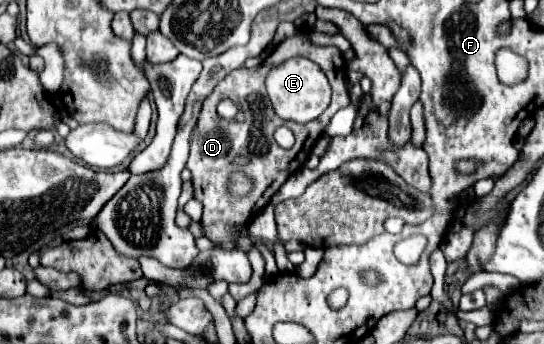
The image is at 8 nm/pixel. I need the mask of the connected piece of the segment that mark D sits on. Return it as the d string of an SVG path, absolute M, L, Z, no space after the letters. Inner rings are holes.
M292 36L284 42L280 42L276 46L276 50L260 66L232 70L222 82L218 82L214 92L202 104L196 128L194 128L192 138L190 138L190 158L186 162L186 168L192 172L194 198L204 204L202 226L204 226L206 236L212 242L216 242L220 248L230 250L234 236L240 232L240 230L232 230L232 228L238 228L244 222L248 222L250 216L254 216L258 210L262 210L270 202L274 192L278 192L278 188L288 180L288 176L292 176L302 166L302 162L308 160L310 148L322 136L330 118L340 108L346 108L348 104L350 104L350 96L348 96L348 90L346 90L346 62L344 62L342 52L336 50L336 48L312 46L302 36ZM292 56L312 56L312 60L324 70L324 74L330 80L332 102L326 108L326 112L320 118L316 118L314 122L298 124L298 126L294 124L296 144L294 144L294 148L284 150L274 140L274 130L278 126L282 126L284 120L280 120L274 114L274 110L268 102L266 88L264 88L264 78L266 78L268 70L272 70L276 64L282 64L284 60L288 60ZM224 98L230 98L238 104L238 114L232 120L224 120L216 114L216 106ZM240 154L252 158L252 168L246 170L246 174L250 176L250 180L254 184L252 190L250 190L250 204L232 204L232 202L228 202L228 176L232 174L230 162Z

